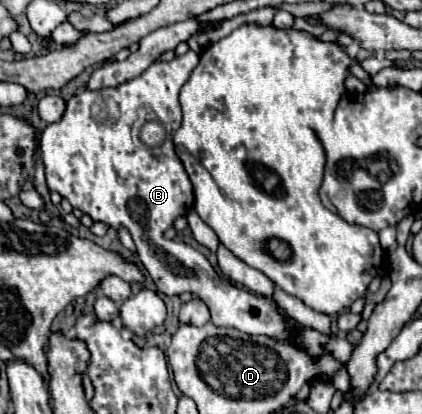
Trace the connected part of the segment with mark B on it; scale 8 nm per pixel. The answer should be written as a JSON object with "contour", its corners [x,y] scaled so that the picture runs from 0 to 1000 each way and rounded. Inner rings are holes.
{"contour":[[[443,123],[438,133],[429,133],[410,147],[367,147],[344,176],[334,176],[329,186],[320,186],[291,205],[254,210],[239,220],[206,215],[206,220],[168,234],[159,244],[159,268],[154,268],[149,287],[111,302],[97,321],[92,360],[97,360],[97,384],[107,399],[111,457],[154,476],[178,505],[211,519],[220,534],[244,534],[244,539],[263,543],[268,553],[282,553],[287,543],[301,548],[315,568],[329,630],[339,635],[339,645],[348,650],[353,669],[367,679],[367,688],[382,708],[391,708],[400,717],[429,713],[429,708],[453,708],[495,742],[500,775],[514,790],[552,790],[585,809],[633,809],[633,814],[652,819],[656,829],[699,829],[699,833],[709,833],[713,848],[732,853],[737,862],[761,862],[775,853],[770,833],[784,819],[780,809],[765,809],[737,790],[727,795],[718,785],[704,804],[694,804],[694,795],[680,790],[671,761],[661,756],[652,722],[604,713],[576,693],[552,688],[543,674],[524,669],[505,650],[505,640],[491,630],[491,621],[476,616],[467,601],[443,597],[434,587],[396,582],[386,572],[386,558],[396,548],[405,548],[424,519],[443,519],[457,505],[457,452],[453,452],[443,413],[434,408],[429,384],[415,370],[410,321],[429,302],[424,220],[438,205],[438,196],[448,191],[453,171],[467,162],[467,152],[472,152],[472,133],[462,123]],[[348,292],[377,292],[396,316],[396,331],[377,355],[348,355],[329,336],[334,307]]]}

